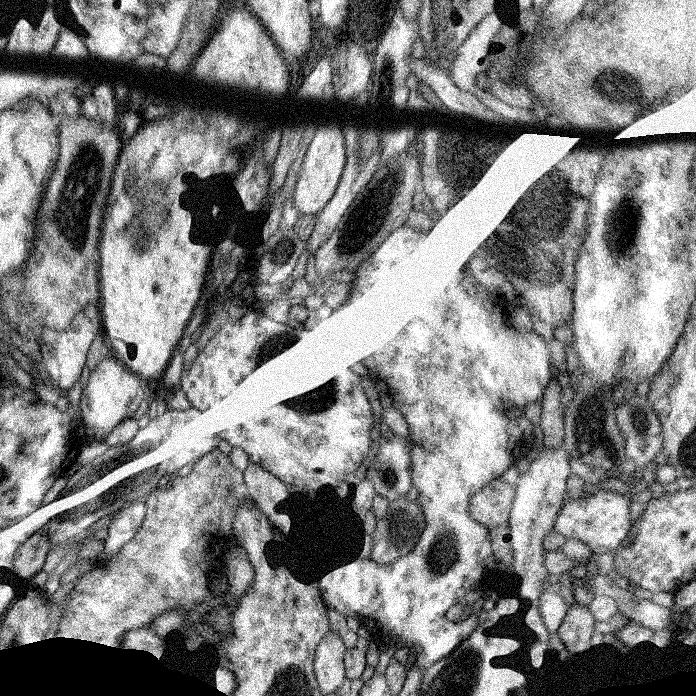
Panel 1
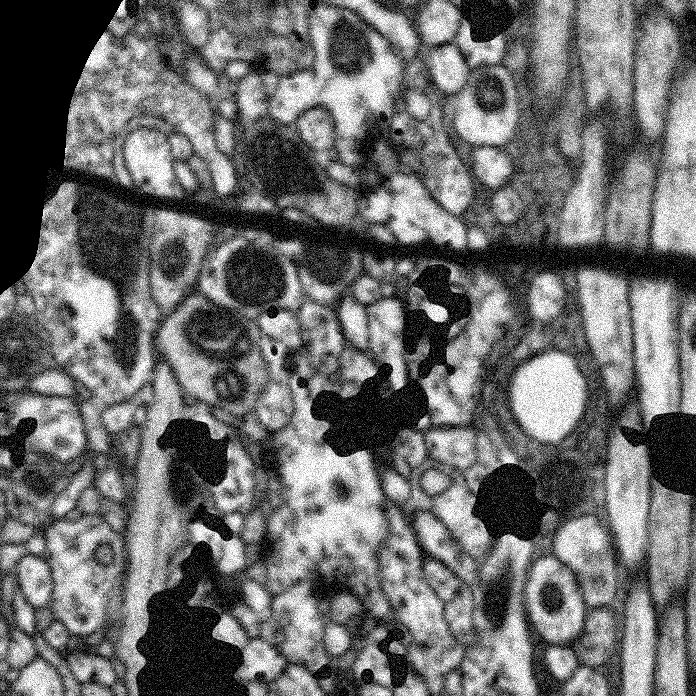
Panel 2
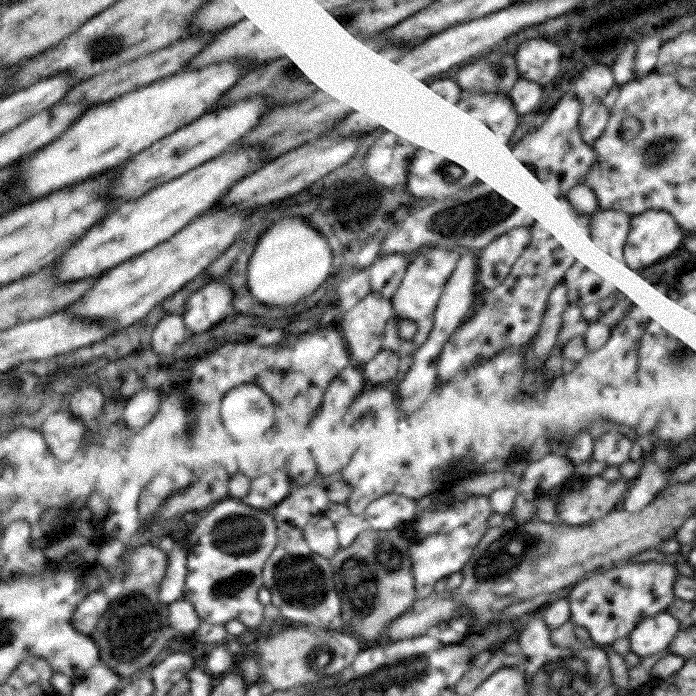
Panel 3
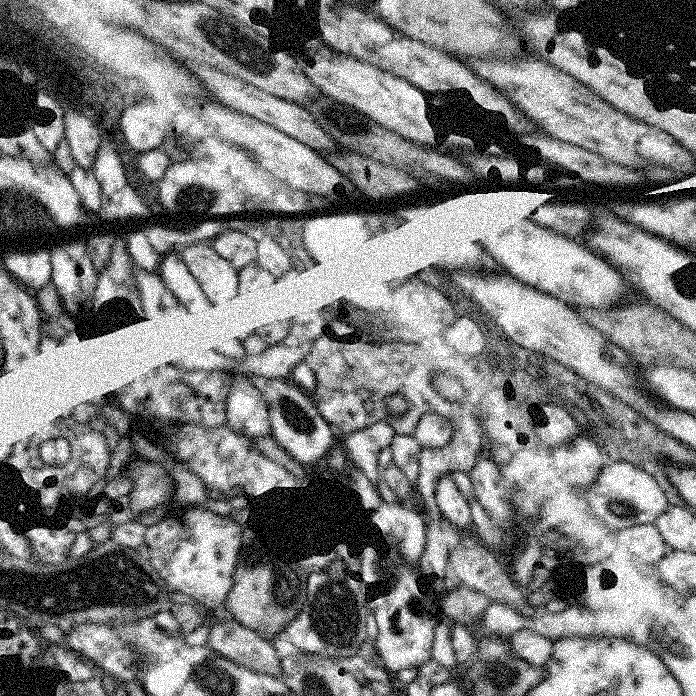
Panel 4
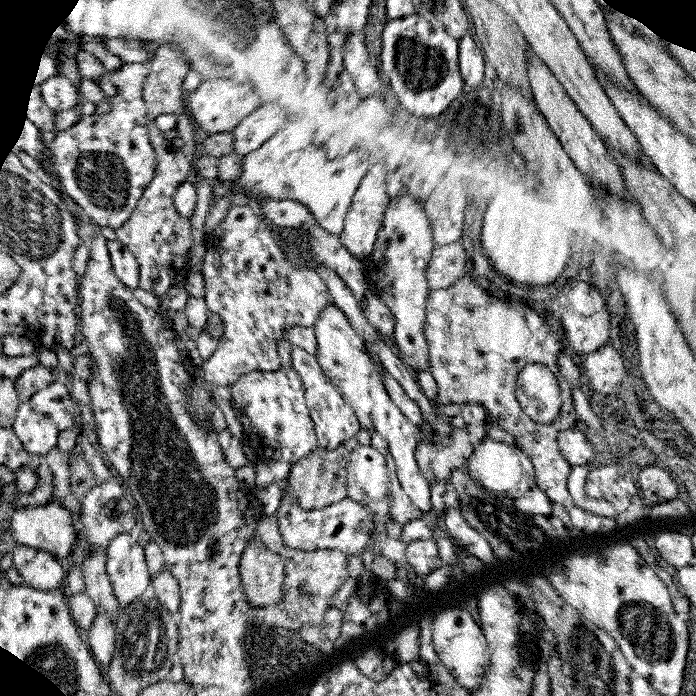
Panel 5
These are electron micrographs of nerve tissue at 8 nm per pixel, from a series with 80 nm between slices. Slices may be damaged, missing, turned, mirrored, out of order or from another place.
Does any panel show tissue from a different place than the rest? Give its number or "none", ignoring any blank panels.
1

